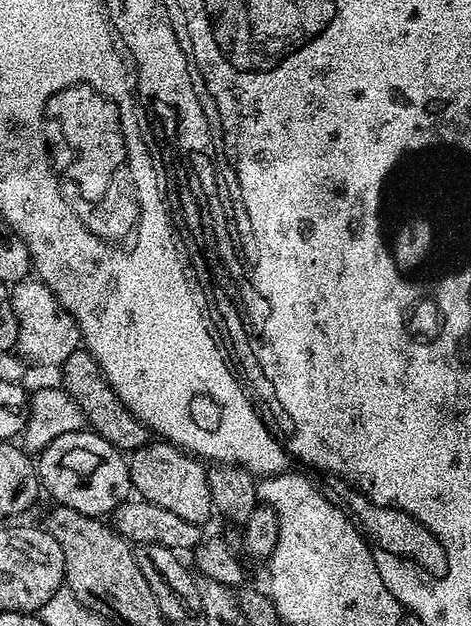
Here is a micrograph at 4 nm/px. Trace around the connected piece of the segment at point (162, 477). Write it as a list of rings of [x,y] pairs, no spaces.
[[[151,442],[129,453],[128,463],[130,487],[141,499],[164,506],[164,510],[172,510],[172,514],[199,526],[206,526],[215,515],[208,468],[198,457],[169,442]]]

